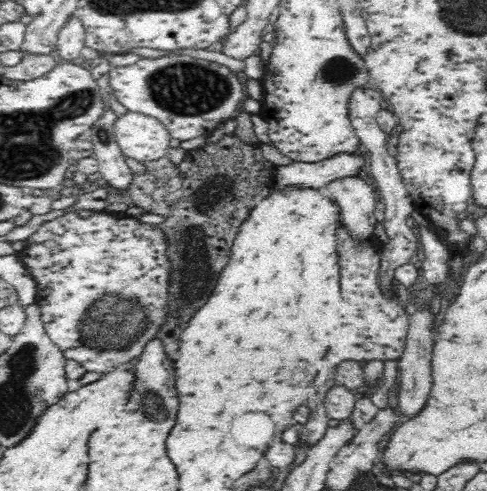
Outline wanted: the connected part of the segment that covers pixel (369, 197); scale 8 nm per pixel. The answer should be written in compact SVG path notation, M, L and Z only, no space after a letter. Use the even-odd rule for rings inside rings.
M360 177L332 180L324 191L341 210L341 220L353 240L371 240L374 236L376 197L374 190Z

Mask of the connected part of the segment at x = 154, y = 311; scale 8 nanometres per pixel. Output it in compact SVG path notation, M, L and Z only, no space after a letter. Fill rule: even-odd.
M77 211L66 213L53 220L39 226L37 230L26 240L26 248L17 252L22 263L26 265L28 271L37 284L37 302L42 313L42 323L46 329L46 334L60 347L64 358L79 361L88 371L105 375L117 366L130 362L136 356L142 354L143 348L148 341L156 337L160 332L161 326L167 321L167 300L170 284L170 259L167 255L169 249L165 232L157 228L157 224L139 223L138 212L134 216L124 214L108 214L105 212L95 212L88 218L78 217Z

